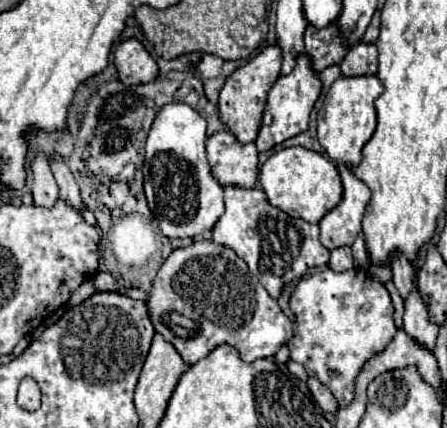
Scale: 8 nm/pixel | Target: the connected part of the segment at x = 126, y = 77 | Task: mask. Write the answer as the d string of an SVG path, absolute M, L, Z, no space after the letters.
M128 39L114 51L114 63L124 85L150 83L158 77L158 65L138 39Z

